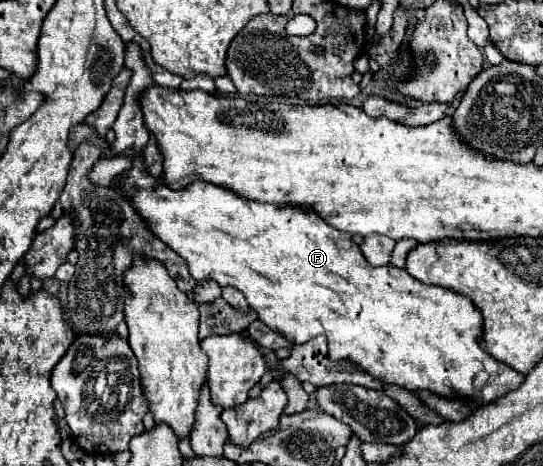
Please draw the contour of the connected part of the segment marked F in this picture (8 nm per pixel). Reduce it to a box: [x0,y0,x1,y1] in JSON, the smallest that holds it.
[121,153,523,405]

